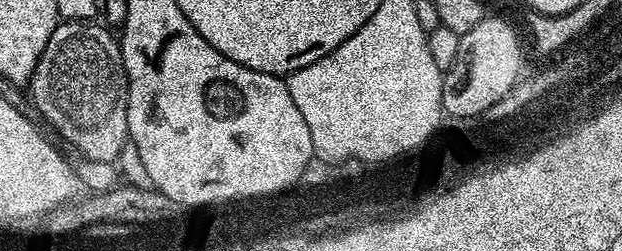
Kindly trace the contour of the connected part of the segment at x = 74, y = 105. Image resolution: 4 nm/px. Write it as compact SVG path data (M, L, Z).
M65 20L55 28L55 32L51 32L51 36L47 40L47 48L43 52L43 56L39 56L39 64L35 64L35 72L33 73L33 81L31 83L31 91L33 90L33 98L31 94L31 102L37 105L37 110L57 129L58 134L66 138L75 149L78 150L82 159L91 161L107 161L116 163L120 157L120 152L123 151L124 142L129 140L129 129L127 128L127 96L129 95L129 81L127 80L127 72L123 64L123 56L121 48L116 37L113 38L108 34L110 31L104 25L93 26L89 20Z

